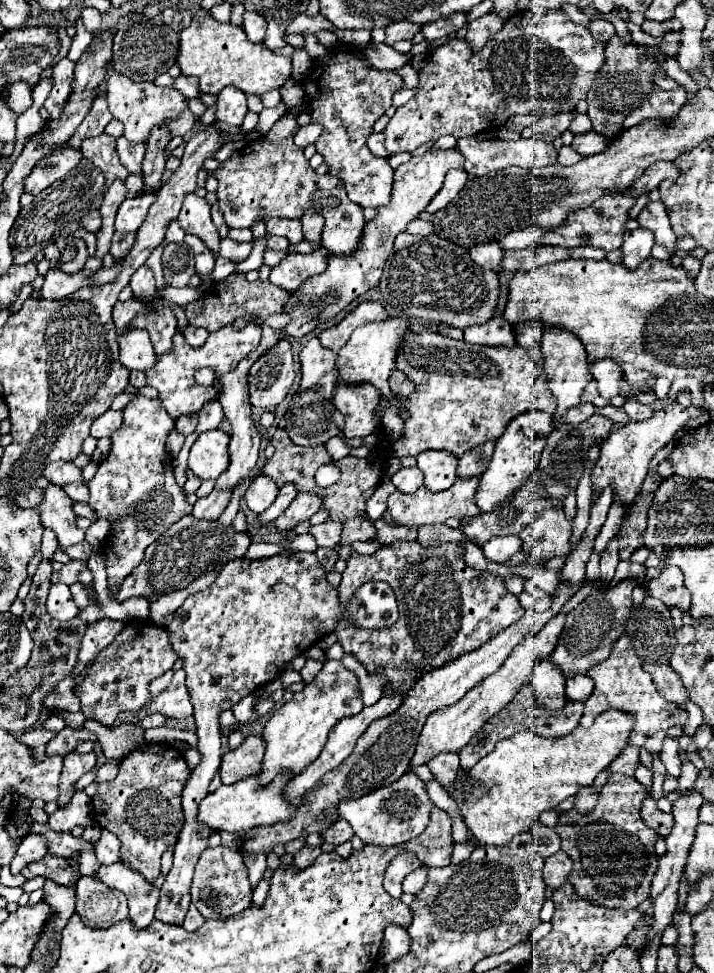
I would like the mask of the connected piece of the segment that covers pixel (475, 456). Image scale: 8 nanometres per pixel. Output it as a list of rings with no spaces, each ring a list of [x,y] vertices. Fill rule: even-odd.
[[[486,439],[482,445],[466,451],[460,461],[458,461],[458,475],[460,477],[472,477],[472,475],[482,475],[492,459],[494,443]]]

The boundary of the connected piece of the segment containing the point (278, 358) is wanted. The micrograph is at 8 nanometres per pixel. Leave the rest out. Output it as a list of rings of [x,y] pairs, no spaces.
[[[280,339],[272,349],[262,353],[250,367],[250,403],[262,411],[274,411],[290,391],[294,381],[292,345],[288,339]]]

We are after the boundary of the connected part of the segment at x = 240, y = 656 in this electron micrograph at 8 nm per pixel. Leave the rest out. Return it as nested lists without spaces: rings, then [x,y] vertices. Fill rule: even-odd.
[[[314,553],[228,561],[210,587],[188,595],[176,611],[168,633],[174,651],[184,659],[186,685],[194,703],[200,763],[190,771],[190,779],[182,791],[186,825],[174,845],[174,865],[160,889],[160,901],[156,905],[158,921],[182,925],[190,905],[194,865],[198,855],[208,847],[212,829],[198,821],[198,803],[206,797],[208,785],[222,761],[220,711],[230,709],[244,695],[280,677],[284,663],[332,633],[338,619],[338,591],[328,585],[326,573]]]

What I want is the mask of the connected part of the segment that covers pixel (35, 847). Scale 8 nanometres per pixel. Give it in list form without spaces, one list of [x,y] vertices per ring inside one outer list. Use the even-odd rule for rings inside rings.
[[[28,835],[22,839],[22,843],[18,845],[18,851],[14,855],[14,859],[10,861],[10,871],[12,875],[18,875],[26,865],[40,861],[46,855],[46,839],[42,839],[40,835]]]

